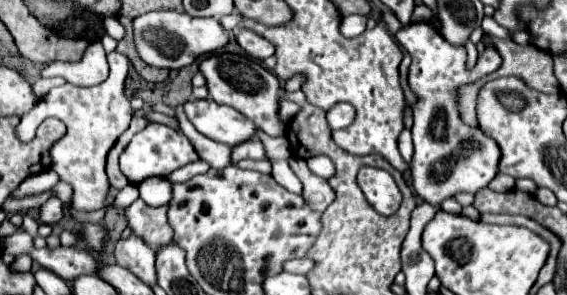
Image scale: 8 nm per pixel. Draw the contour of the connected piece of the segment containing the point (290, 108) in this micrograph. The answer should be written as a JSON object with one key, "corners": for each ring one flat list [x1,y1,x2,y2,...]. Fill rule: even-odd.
{"corners":[[287,100,280,101,280,119,282,119,284,123,288,123,298,111,300,111,300,105,298,105,298,103]]}

